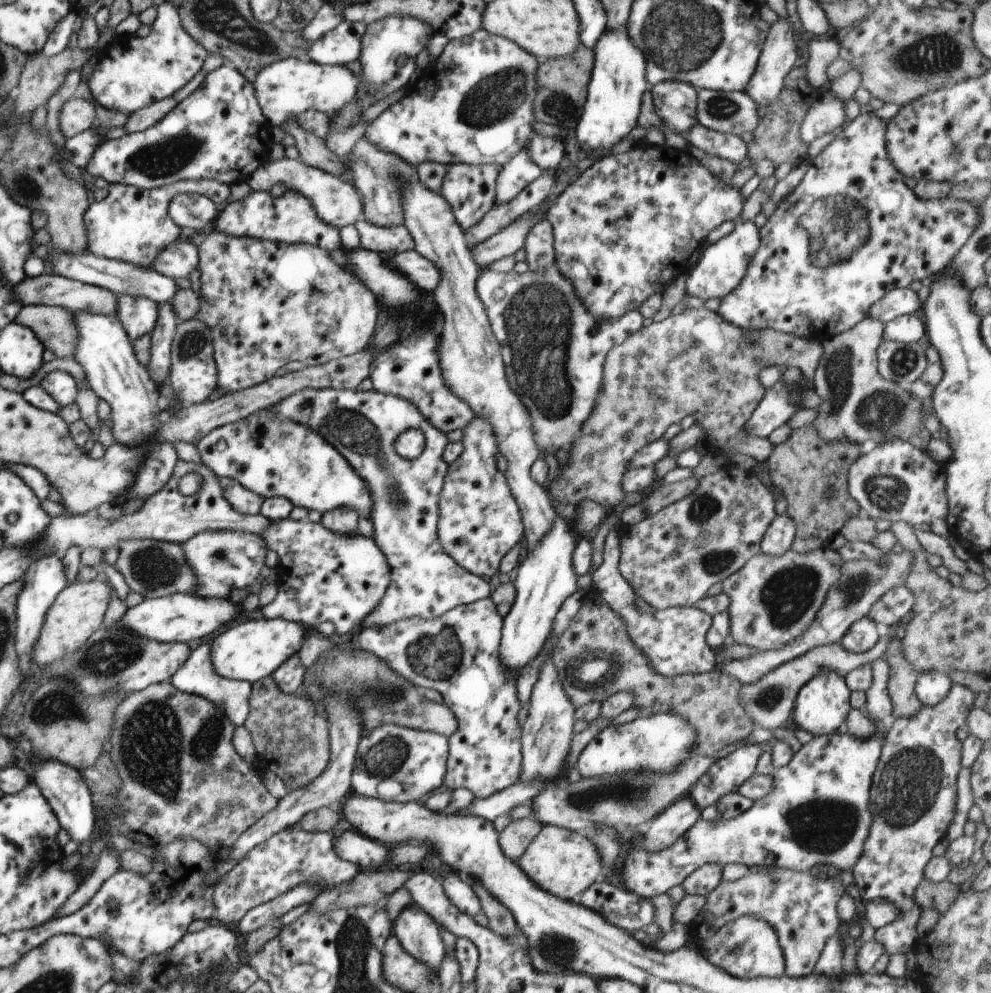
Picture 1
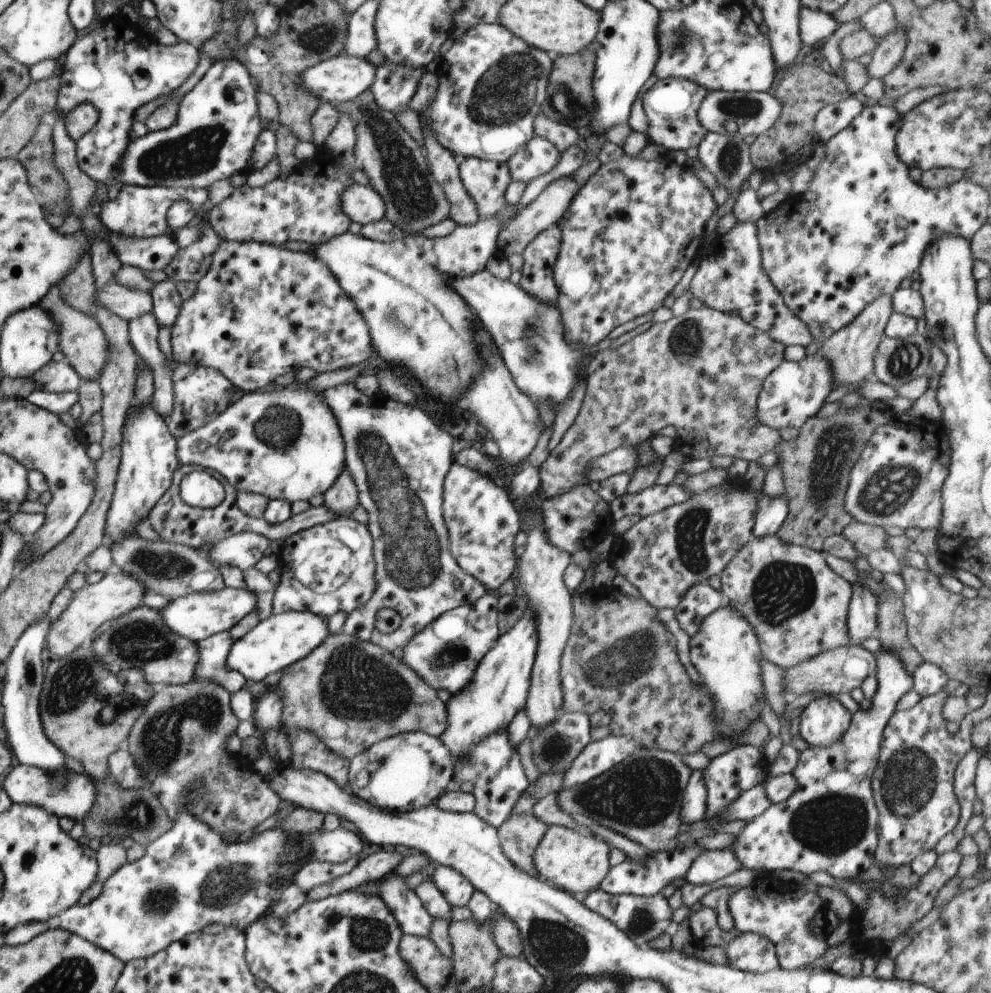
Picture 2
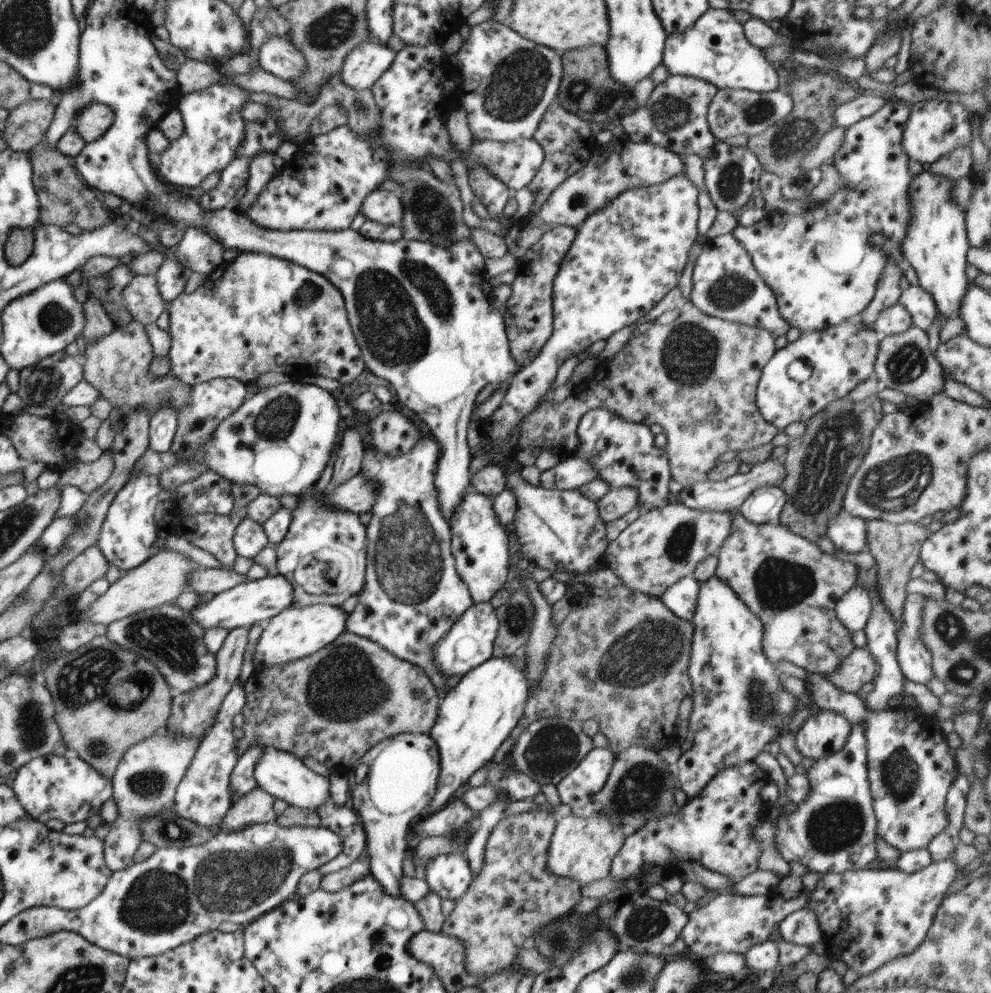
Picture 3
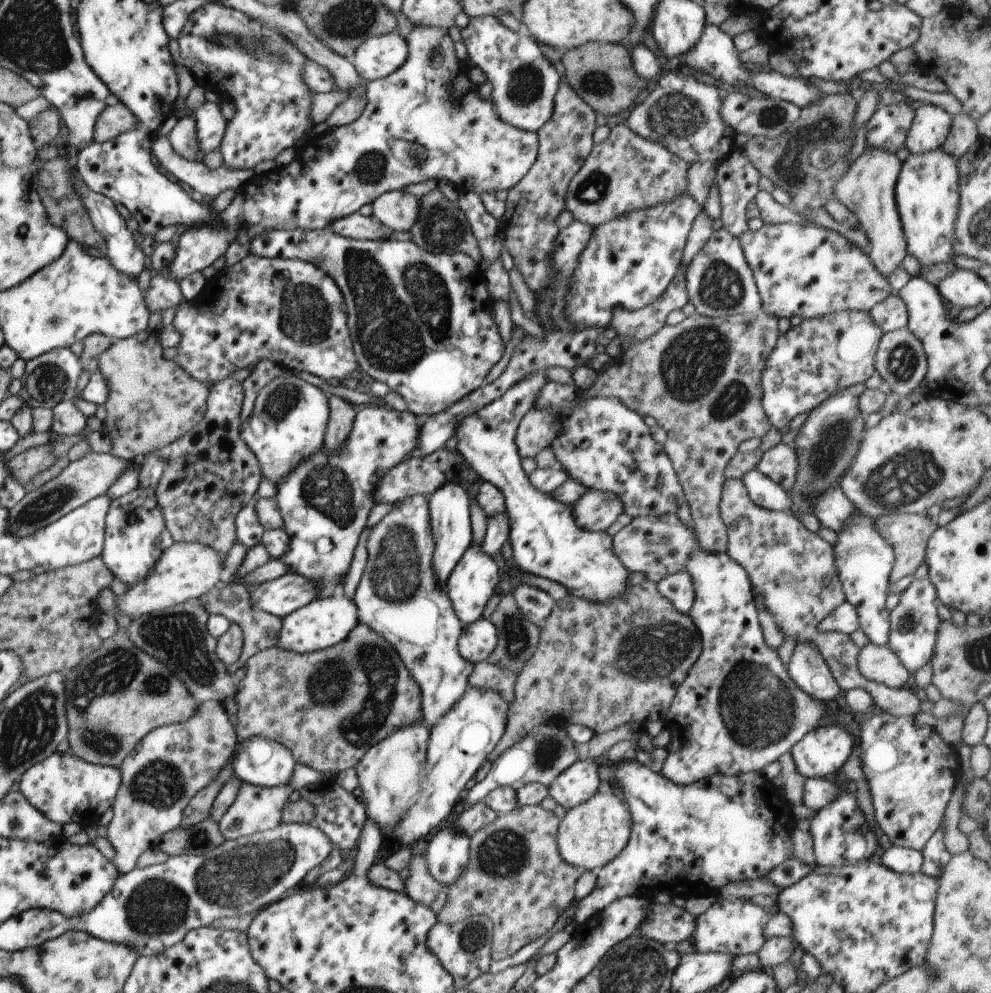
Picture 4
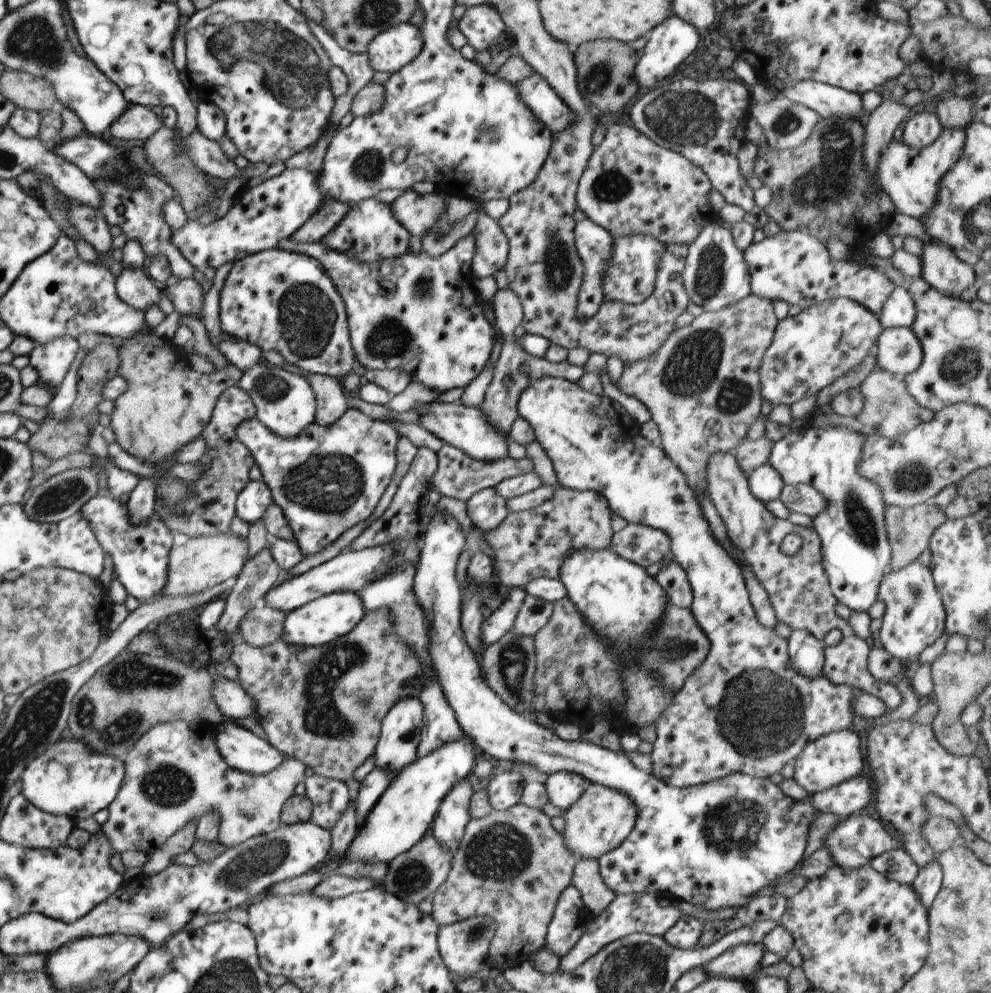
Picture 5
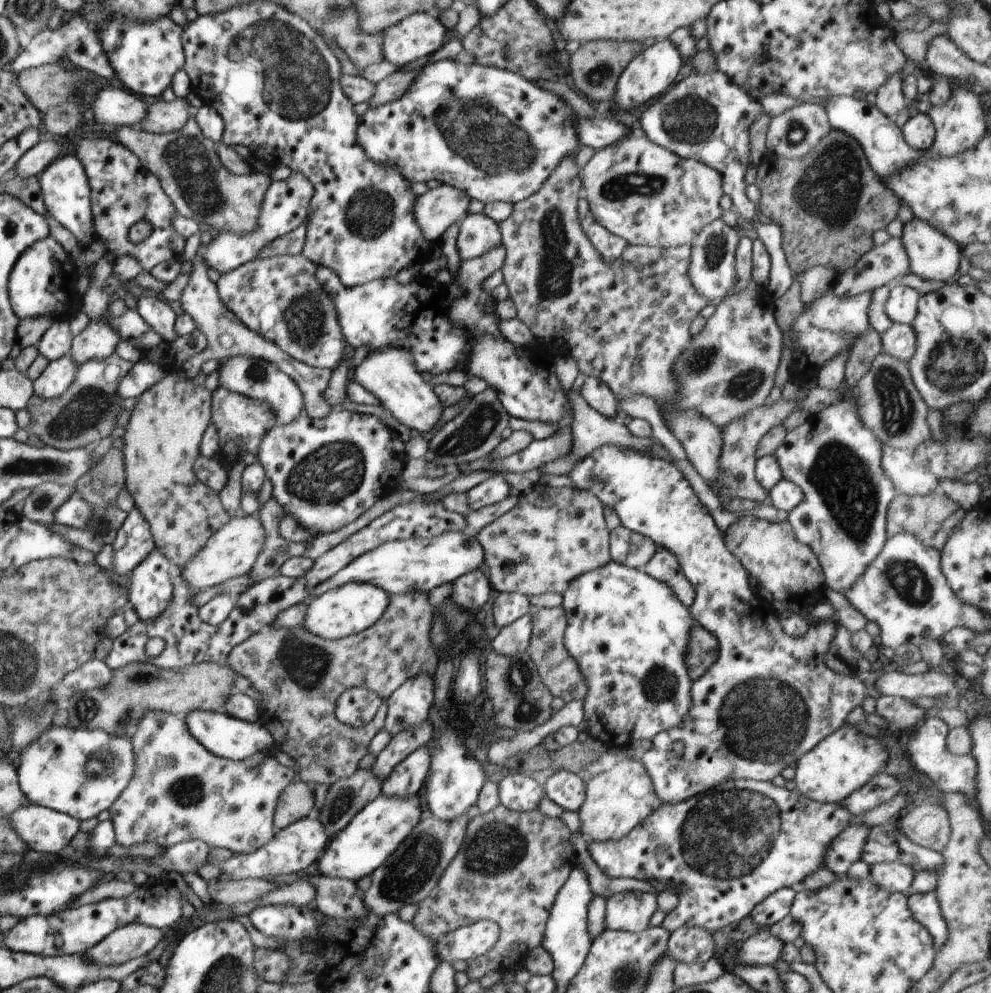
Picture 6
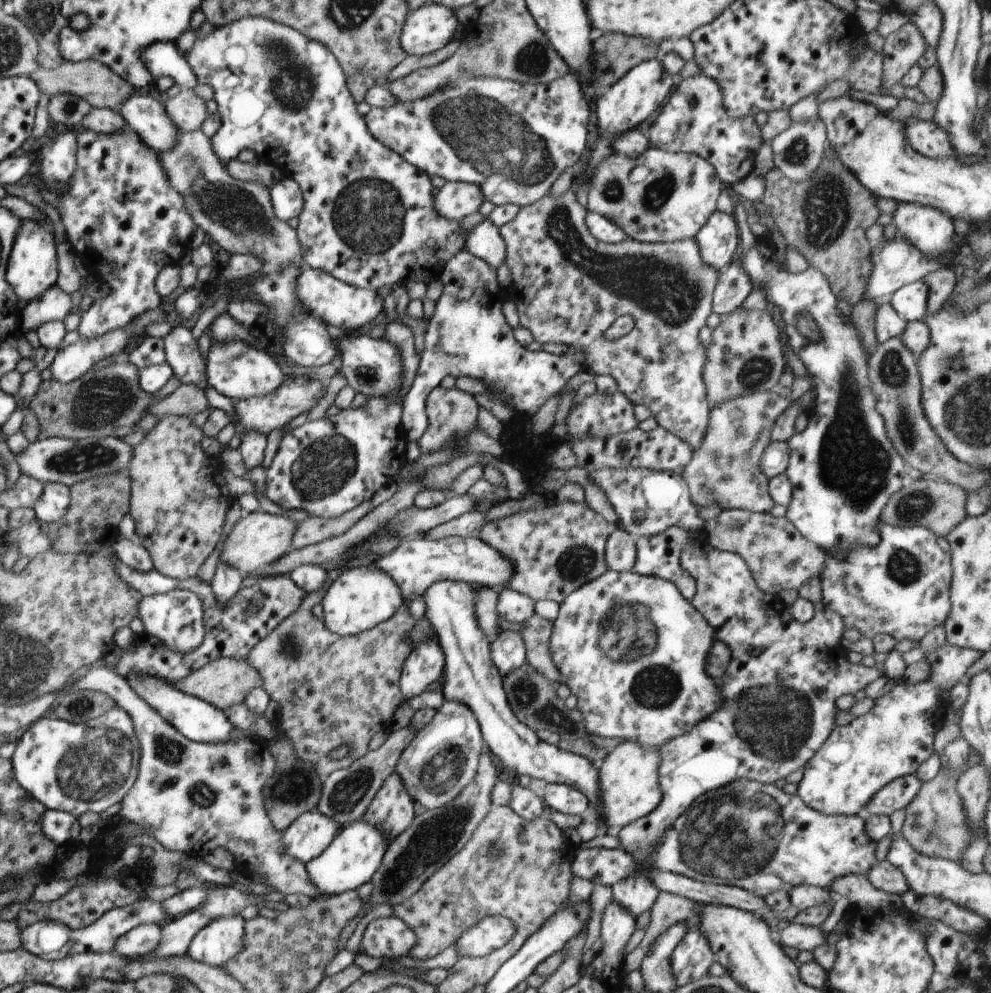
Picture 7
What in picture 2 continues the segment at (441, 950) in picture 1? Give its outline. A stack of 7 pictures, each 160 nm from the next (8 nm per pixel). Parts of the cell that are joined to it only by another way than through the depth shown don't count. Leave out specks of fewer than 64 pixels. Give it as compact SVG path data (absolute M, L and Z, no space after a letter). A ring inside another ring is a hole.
M390 868L377 882L379 895L393 912L403 934L429 937L433 918L418 895L407 885L407 879Z

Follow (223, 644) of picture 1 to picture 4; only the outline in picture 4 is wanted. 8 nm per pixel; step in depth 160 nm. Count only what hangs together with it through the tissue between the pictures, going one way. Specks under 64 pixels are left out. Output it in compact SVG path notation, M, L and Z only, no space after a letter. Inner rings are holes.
M341 591L329 597L318 597L306 606L291 612L282 619L278 647L295 653L311 653L342 642L359 623L356 603Z

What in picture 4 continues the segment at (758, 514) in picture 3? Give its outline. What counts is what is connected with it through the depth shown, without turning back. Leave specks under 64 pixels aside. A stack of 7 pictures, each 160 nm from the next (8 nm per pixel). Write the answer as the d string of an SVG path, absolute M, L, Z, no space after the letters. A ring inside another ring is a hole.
M757 468L747 472L742 478L750 498L759 506L773 511L788 511L791 498L787 487L780 486Z

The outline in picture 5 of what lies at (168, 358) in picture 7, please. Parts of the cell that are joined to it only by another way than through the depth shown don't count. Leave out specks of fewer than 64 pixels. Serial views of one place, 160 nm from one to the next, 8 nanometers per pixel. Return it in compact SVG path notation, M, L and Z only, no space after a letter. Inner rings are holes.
M124 267L115 283L118 296L132 308L146 312L161 301L162 287L148 278L142 269Z

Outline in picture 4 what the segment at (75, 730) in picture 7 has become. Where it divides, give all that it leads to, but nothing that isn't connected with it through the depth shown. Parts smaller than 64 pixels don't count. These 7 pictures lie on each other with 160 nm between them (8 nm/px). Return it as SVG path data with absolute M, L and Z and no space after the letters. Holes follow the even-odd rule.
M70 750L66 753L56 751L26 769L19 782L20 792L48 819L62 826L77 822L83 828L98 822L100 811L112 806L120 783L121 772L116 767L86 762Z

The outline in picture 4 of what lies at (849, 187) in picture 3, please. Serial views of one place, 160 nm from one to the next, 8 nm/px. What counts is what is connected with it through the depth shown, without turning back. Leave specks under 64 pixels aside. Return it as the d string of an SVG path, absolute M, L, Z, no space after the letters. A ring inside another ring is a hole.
M910 102L880 105L866 123L868 137L866 147L878 147L897 152L905 140L915 117L916 105ZM796 222L763 224L757 231L744 232L739 239L746 262L753 272L761 310L778 319L792 316L817 319L836 311L869 311L893 292L888 278L874 266L869 255L836 231Z

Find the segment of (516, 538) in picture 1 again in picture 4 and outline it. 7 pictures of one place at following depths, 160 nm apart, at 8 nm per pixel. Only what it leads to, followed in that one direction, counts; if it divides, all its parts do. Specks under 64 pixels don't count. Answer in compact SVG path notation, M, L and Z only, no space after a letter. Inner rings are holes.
M471 544L447 580L447 595L450 597L454 612L463 628L465 625L482 618L482 611L486 602L492 598L492 595L496 592L496 587L499 585L498 578L500 578L498 566L494 562L494 558L483 552L481 544L476 546Z

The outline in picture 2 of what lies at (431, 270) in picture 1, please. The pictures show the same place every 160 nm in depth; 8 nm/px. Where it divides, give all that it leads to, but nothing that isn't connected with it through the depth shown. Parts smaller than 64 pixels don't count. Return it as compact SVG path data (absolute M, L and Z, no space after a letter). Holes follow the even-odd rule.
M488 270L464 278L456 277L451 279L449 285L476 311L479 320L491 334L491 340L497 345L516 386L534 403L548 398L552 400L557 414L560 404L582 378L576 376L580 360L585 354L596 350L597 345L575 349L565 340L557 302L554 305L541 303L518 285L508 279L503 281L496 278Z

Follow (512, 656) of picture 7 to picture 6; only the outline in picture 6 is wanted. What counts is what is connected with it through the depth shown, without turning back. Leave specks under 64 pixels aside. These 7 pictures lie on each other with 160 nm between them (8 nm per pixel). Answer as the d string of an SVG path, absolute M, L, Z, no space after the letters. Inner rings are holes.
M533 610L518 618L513 624L502 628L492 640L488 650L494 650L502 656L514 656L527 652L532 636L534 622Z

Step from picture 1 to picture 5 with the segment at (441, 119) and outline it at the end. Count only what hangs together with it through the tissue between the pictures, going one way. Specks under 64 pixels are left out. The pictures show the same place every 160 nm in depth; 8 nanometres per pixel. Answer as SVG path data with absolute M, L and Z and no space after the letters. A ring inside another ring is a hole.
M489 4L468 7L459 20L459 30L476 51L488 50L500 43L505 24L496 7ZM535 74L515 85L525 106L553 133L566 130L575 121L571 108L540 75Z

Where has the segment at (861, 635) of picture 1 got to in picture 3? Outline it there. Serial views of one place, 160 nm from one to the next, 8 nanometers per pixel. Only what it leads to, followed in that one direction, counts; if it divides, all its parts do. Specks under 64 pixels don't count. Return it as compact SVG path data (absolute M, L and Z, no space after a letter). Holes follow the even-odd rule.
M844 508L829 522L827 536L835 548L854 554L867 548L867 521L852 516ZM856 578L855 586L836 603L835 613L846 630L853 634L856 631L862 631L869 622L871 610L872 603L869 593Z

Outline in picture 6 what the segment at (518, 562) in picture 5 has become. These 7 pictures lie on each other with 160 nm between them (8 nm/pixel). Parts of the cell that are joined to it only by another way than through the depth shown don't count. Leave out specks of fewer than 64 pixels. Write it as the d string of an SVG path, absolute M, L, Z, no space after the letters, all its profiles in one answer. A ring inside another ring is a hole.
M574 487L544 488L522 495L515 508L484 526L475 534L484 552L484 569L491 586L500 593L521 593L528 598L546 592L564 595L574 578L600 569L612 561L609 552L609 532L602 502L593 493Z

